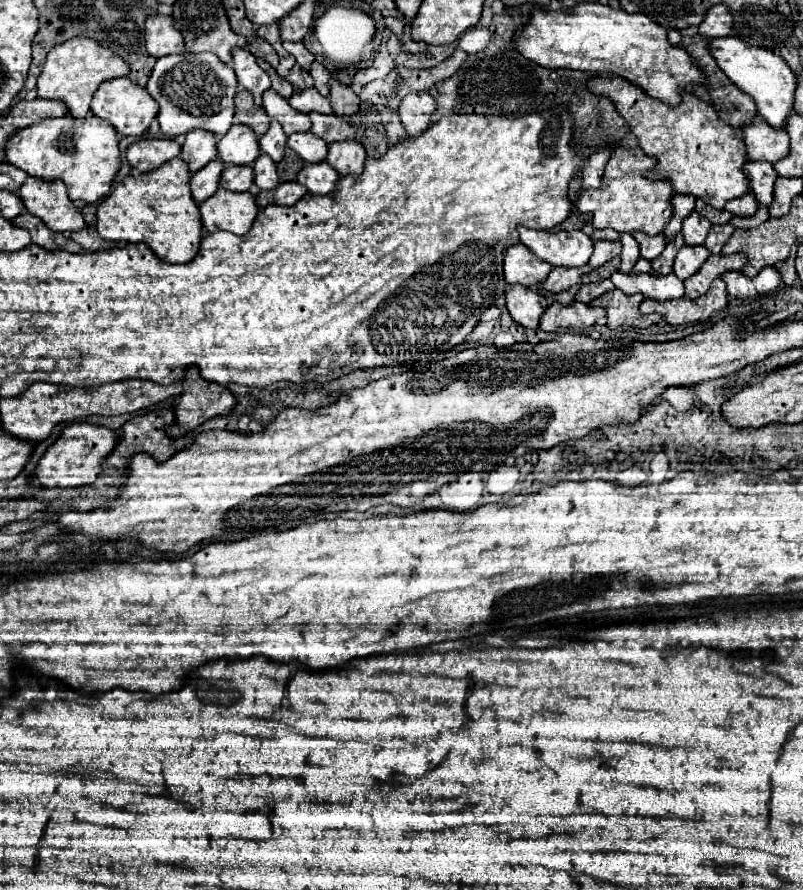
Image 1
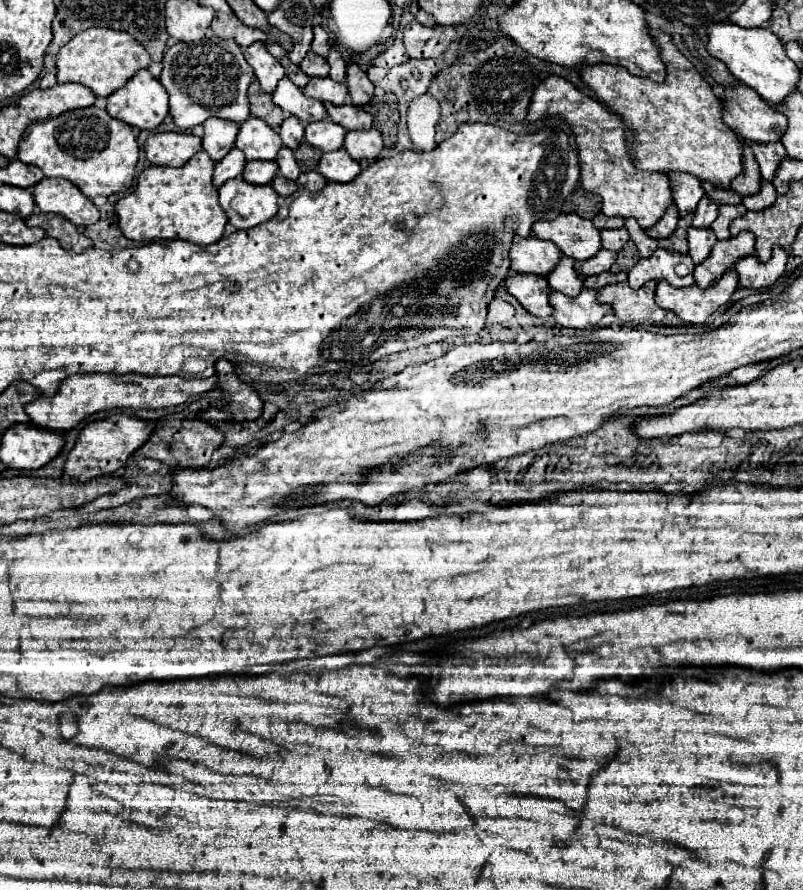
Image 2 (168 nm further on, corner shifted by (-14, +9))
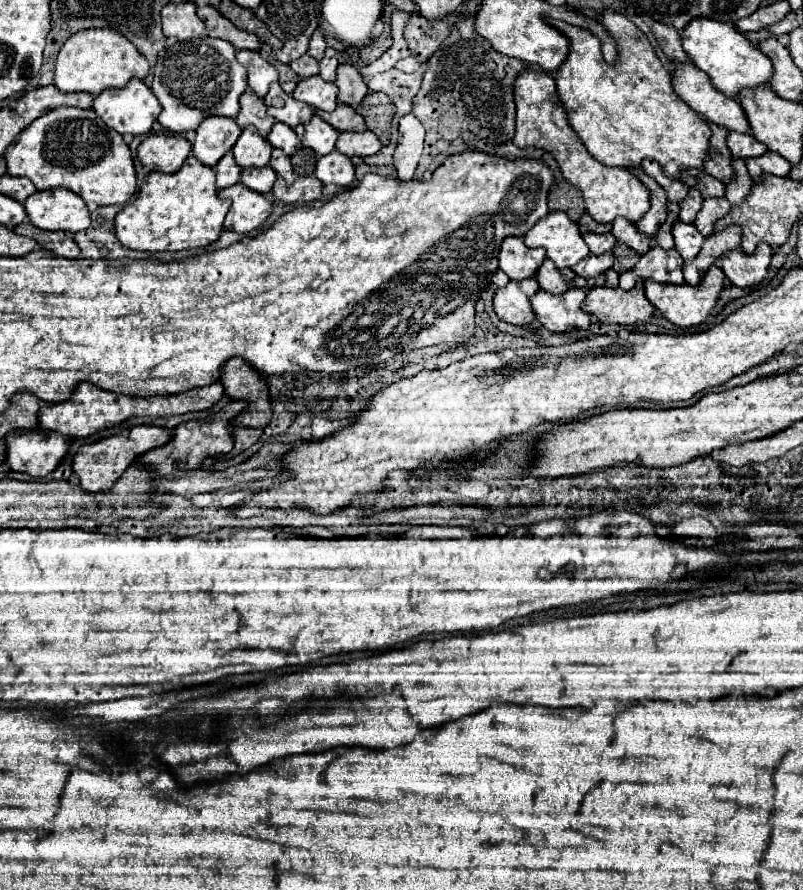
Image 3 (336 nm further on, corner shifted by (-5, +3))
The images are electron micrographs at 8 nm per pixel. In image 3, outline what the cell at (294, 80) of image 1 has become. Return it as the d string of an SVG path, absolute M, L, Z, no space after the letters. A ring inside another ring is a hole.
M304 54L300 60L294 60L294 62L290 64L290 68L292 68L300 78L310 78L310 76L316 76L316 74L318 74L318 62L316 62L312 56L308 56L308 54Z

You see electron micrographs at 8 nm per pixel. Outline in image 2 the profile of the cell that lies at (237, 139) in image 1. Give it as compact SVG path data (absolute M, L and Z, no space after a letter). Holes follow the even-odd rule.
M251 116L241 124L235 146L245 152L247 160L275 160L275 154L283 144L279 134L269 128L267 122Z

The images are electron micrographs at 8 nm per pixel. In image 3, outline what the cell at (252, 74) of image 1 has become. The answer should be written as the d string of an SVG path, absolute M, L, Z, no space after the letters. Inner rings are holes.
M240 50L236 54L236 60L246 68L248 72L248 86L260 96L264 98L268 92L268 86L272 82L278 80L278 72L276 68L266 62L256 50Z

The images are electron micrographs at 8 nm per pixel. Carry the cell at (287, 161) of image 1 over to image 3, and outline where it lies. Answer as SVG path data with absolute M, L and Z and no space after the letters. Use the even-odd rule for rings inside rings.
M300 148L294 156L292 156L292 164L294 164L294 172L298 176L312 176L314 166L316 166L318 156L310 150L310 148Z

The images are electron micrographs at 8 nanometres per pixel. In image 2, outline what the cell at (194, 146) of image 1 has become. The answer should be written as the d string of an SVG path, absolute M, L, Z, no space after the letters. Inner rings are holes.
M207 118L203 126L205 126L203 150L215 162L219 162L233 148L237 132L239 132L239 124L231 120L223 120L223 118Z

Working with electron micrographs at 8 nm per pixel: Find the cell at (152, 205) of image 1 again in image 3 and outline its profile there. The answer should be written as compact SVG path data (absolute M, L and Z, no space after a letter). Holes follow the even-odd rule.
M188 156L182 168L174 174L150 172L138 194L128 202L114 218L116 238L122 246L144 252L176 252L206 248L218 240L224 230L222 222L228 212L228 204L218 198L214 184L214 168Z

